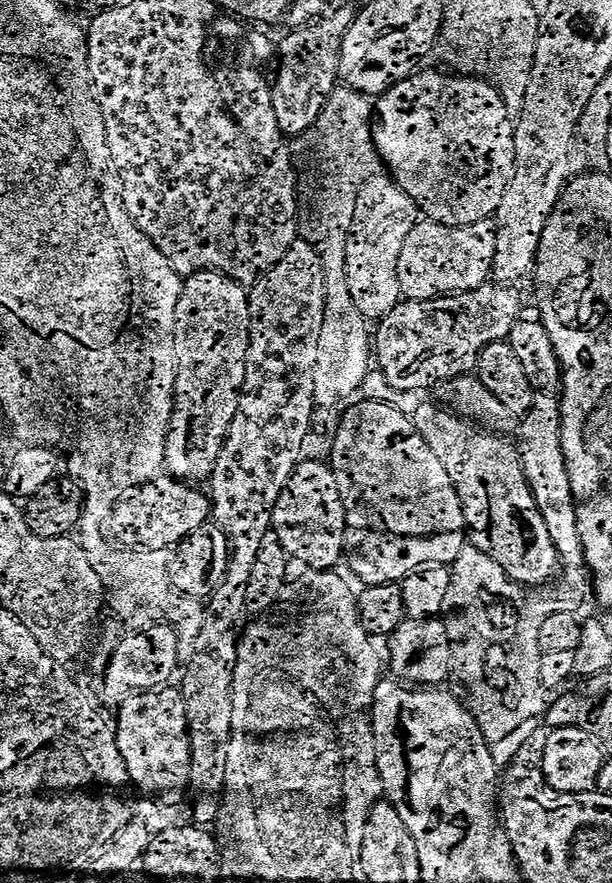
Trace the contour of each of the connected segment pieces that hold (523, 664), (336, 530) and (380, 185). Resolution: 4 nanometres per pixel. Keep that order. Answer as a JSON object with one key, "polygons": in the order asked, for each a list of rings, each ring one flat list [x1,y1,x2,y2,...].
{"polygons":[[[469,542,465,544,460,559,454,564,454,590,450,590,450,602,443,610,444,621,450,626,452,635,452,676,455,687,460,689,464,701,478,714,490,742,502,742,522,722,530,722,535,716,543,717,546,712,546,693,542,678,538,678,540,665,540,643,538,633,546,623,546,618,555,612,573,611,576,599,583,589,589,587,587,575,574,578,572,588,564,588,560,583,552,586,525,586,508,577,508,572,490,558,481,548]],[[305,458,294,470,294,474,284,485,280,494,280,501,276,504,276,512,272,516,272,531,274,540,281,544,281,549,289,548,297,552,304,560,309,560,312,566,336,566,340,559,345,559,348,547,348,507,340,480,336,476,336,469,324,460]],[[385,170,366,186,362,194,362,202,358,202,358,218,354,222,352,235,352,281,354,282,354,298,358,298,358,306,362,306,362,314,366,314,369,322,387,322,402,306,402,289,400,286,400,263,402,254,408,245,410,234,422,222,422,209,418,198,408,189,408,184,395,171]]]}

